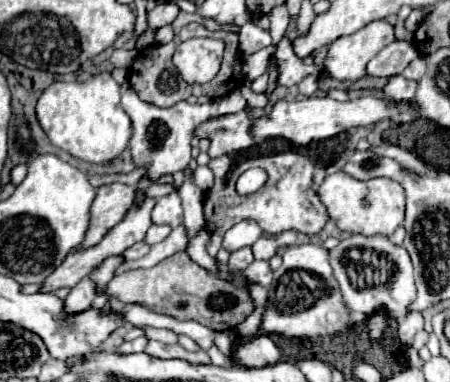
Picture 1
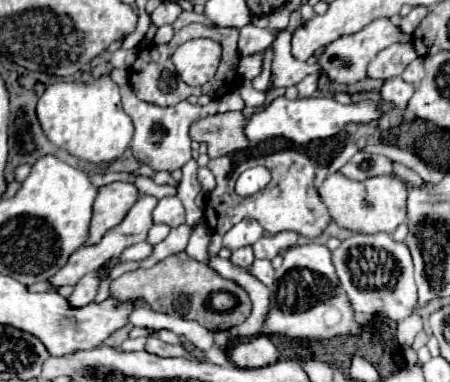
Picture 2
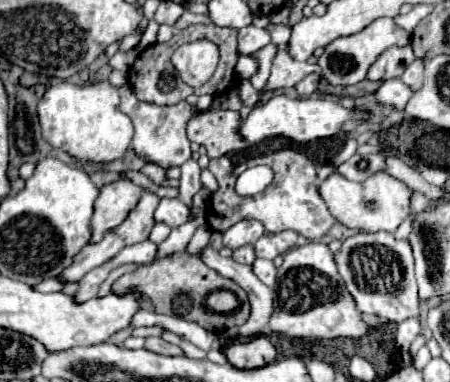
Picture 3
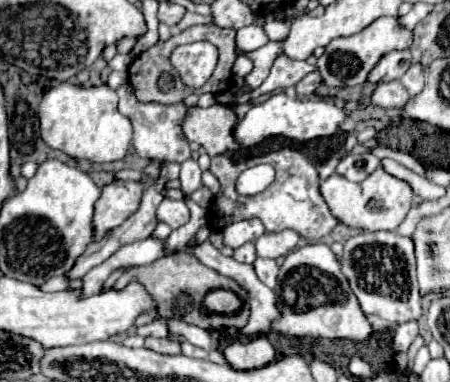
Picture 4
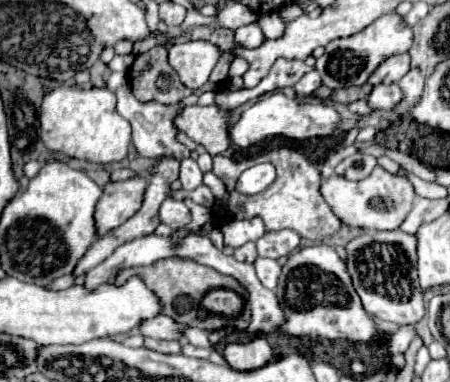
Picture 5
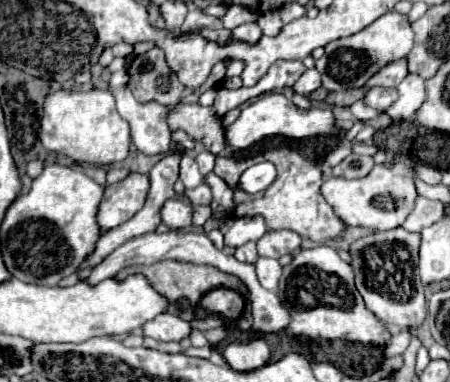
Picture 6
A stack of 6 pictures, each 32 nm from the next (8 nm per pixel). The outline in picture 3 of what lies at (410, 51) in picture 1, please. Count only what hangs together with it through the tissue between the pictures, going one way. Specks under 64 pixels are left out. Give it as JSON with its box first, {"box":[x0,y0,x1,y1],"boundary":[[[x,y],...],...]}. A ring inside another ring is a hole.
{"box":[368,46,414,80],"boundary":[[[410,46],[388,48],[388,52],[382,52],[368,70],[368,80],[400,78],[412,60],[414,60],[414,52]]]}

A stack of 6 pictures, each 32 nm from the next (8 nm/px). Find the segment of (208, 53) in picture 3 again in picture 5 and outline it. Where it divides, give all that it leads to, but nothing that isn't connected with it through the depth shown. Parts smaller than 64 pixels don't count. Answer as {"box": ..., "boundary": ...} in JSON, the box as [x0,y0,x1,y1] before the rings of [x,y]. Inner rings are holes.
{"box":[168,40,220,90],"boundary":[[[204,40],[170,46],[170,54],[168,54],[170,66],[180,74],[182,84],[192,90],[200,88],[208,80],[218,58],[220,58],[220,50]]]}

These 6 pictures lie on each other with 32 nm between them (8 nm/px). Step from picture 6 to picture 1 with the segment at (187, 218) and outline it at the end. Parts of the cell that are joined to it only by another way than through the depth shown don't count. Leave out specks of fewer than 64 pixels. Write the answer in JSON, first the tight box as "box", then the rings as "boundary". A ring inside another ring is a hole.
{"box":[152,192,182,228],"boundary":[[[172,192],[172,194],[156,200],[156,206],[152,210],[152,222],[154,224],[168,224],[172,228],[182,224],[182,204],[180,204],[178,192]]]}

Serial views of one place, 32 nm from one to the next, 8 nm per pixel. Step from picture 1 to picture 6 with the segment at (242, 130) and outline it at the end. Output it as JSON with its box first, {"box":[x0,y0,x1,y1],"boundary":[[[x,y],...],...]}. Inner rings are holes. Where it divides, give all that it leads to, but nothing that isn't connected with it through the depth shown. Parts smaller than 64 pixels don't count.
{"box":[168,104,228,156],"boundary":[[[176,104],[170,108],[168,122],[172,130],[184,130],[192,140],[202,140],[204,148],[214,156],[228,146],[222,116],[212,116],[212,108],[202,108],[200,104]]]}

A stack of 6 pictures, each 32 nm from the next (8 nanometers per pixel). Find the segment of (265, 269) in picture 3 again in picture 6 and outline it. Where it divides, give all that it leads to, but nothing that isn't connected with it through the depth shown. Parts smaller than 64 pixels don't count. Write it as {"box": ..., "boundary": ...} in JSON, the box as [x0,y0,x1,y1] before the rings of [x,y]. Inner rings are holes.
{"box":[254,258,282,290],"boundary":[[[258,258],[254,266],[256,266],[256,274],[258,274],[260,284],[264,288],[268,288],[268,290],[276,290],[278,280],[282,276],[282,266],[278,264],[278,260],[274,260],[274,258]]]}

